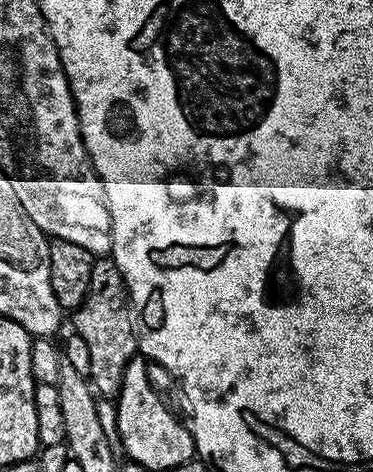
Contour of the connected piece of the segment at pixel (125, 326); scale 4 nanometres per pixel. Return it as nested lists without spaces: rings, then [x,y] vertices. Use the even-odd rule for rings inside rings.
[[[110,257],[95,260],[90,269],[90,289],[82,305],[71,312],[71,330],[82,341],[90,352],[90,380],[97,396],[115,400],[120,392],[120,382],[124,367],[131,359],[137,358],[138,340],[136,325],[132,313],[132,304],[128,302],[128,286],[124,283],[118,265]]]

